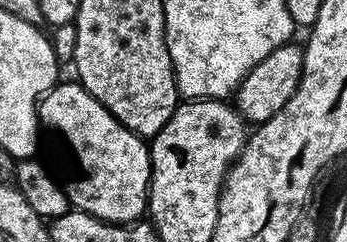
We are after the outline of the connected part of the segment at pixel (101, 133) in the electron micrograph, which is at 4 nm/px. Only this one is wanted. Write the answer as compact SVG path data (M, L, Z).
M62 80L42 99L38 116L45 129L46 126L50 129L50 142L58 157L56 170L62 185L66 187L71 207L111 224L133 224L147 213L150 196L150 147L127 126L120 124L120 120L116 120L116 116L112 116L112 112L108 112L108 108L104 108L100 100L91 96L77 81Z

